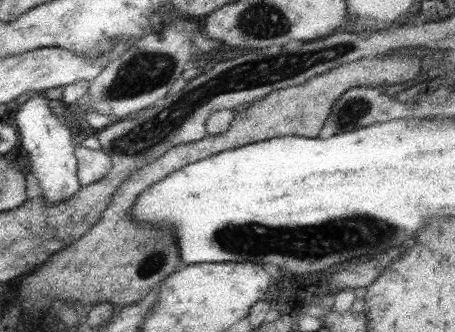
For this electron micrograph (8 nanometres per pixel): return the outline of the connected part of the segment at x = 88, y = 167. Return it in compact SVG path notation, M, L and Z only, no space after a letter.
M83 144L75 148L75 156L77 157L77 177L82 186L97 182L113 169L113 161L101 148L89 148Z

